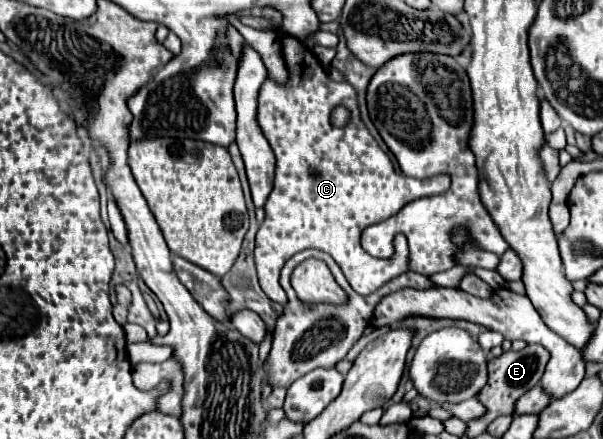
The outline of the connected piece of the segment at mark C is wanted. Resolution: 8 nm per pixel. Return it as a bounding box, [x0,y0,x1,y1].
[254,37,451,305]

